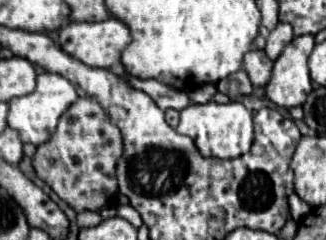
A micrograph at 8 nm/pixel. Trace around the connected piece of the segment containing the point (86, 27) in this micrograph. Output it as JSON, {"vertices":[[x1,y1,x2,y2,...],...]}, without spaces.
{"vertices":[[107,18,103,22,69,22,65,28,59,30,59,46,67,50,67,54,79,58,81,62,87,62,87,66,99,66,99,68,111,68,115,62,119,62,121,50,131,42,131,30,125,22,117,18]]}

